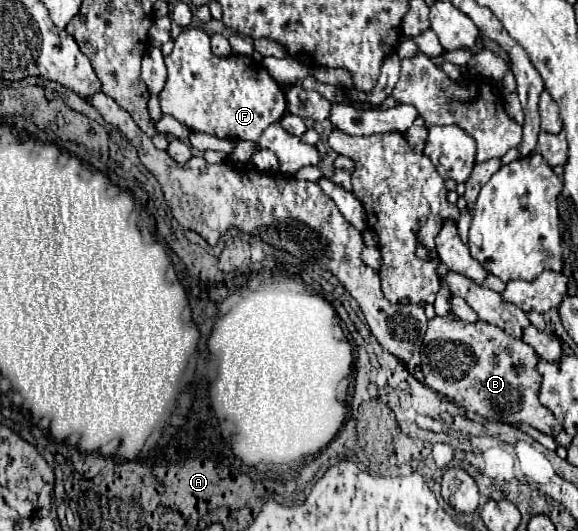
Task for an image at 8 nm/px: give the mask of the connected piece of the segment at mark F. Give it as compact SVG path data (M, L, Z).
M185 28L175 38L175 48L165 58L165 64L169 78L159 94L161 110L195 132L217 138L257 140L261 132L269 124L279 122L287 110L281 84L277 84L259 62L241 54L227 58L215 56L209 48L209 36L201 28Z

